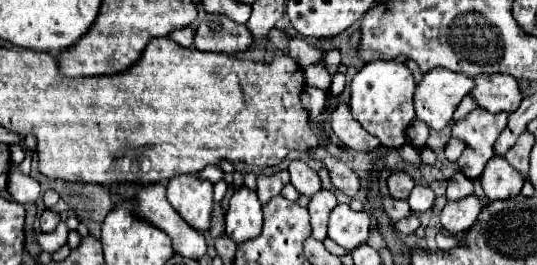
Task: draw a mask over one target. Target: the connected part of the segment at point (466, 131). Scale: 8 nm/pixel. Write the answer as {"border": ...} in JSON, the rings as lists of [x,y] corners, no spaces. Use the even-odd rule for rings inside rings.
{"border":[[[475,108],[455,122],[451,136],[465,142],[465,150],[457,160],[457,166],[467,178],[475,180],[481,176],[489,158],[493,158],[493,144],[505,126],[507,114],[491,114],[483,108]]]}

